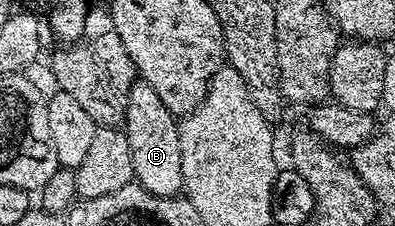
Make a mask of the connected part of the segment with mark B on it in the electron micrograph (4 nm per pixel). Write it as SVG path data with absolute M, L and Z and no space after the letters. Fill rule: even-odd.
M142 80L126 91L122 129L130 140L130 156L134 160L134 178L142 188L159 198L174 198L183 191L182 144L177 115L162 104L158 92Z

